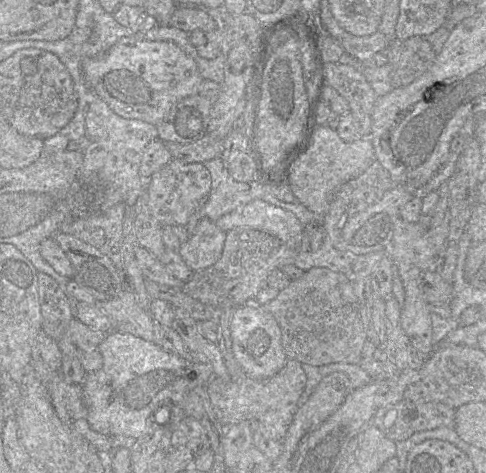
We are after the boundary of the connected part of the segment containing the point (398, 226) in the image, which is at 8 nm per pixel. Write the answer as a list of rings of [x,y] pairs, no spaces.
[[[376,160],[365,172],[337,189],[324,214],[323,223],[326,236],[339,250],[356,255],[387,250],[405,293],[400,315],[401,327],[413,347],[426,359],[434,351],[435,345],[432,341],[430,311],[421,291],[421,274],[436,271],[436,254],[421,223],[406,222],[399,216],[401,206],[419,191],[393,180]]]

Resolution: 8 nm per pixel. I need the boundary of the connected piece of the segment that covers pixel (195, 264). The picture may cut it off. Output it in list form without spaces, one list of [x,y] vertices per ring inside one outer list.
[[[202,218],[194,233],[182,244],[179,253],[193,272],[210,267],[222,255],[226,234],[217,227],[216,221]]]

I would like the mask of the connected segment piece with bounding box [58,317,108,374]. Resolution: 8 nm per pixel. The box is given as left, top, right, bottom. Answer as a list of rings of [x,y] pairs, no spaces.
[[[73,317],[58,345],[63,357],[78,359],[89,374],[99,370],[103,365],[100,345],[107,334],[92,329]]]

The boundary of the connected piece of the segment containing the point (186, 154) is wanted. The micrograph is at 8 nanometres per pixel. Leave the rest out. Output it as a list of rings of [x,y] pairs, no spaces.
[[[207,133],[197,141],[189,144],[165,142],[173,159],[179,159],[186,163],[205,163],[216,157],[220,157],[225,138],[211,137]]]

